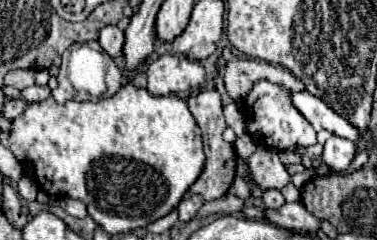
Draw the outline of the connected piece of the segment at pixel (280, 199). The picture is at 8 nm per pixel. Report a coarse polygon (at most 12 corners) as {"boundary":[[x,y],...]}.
{"boundary":[[266,190],[262,200],[268,210],[284,204],[280,190]]}

